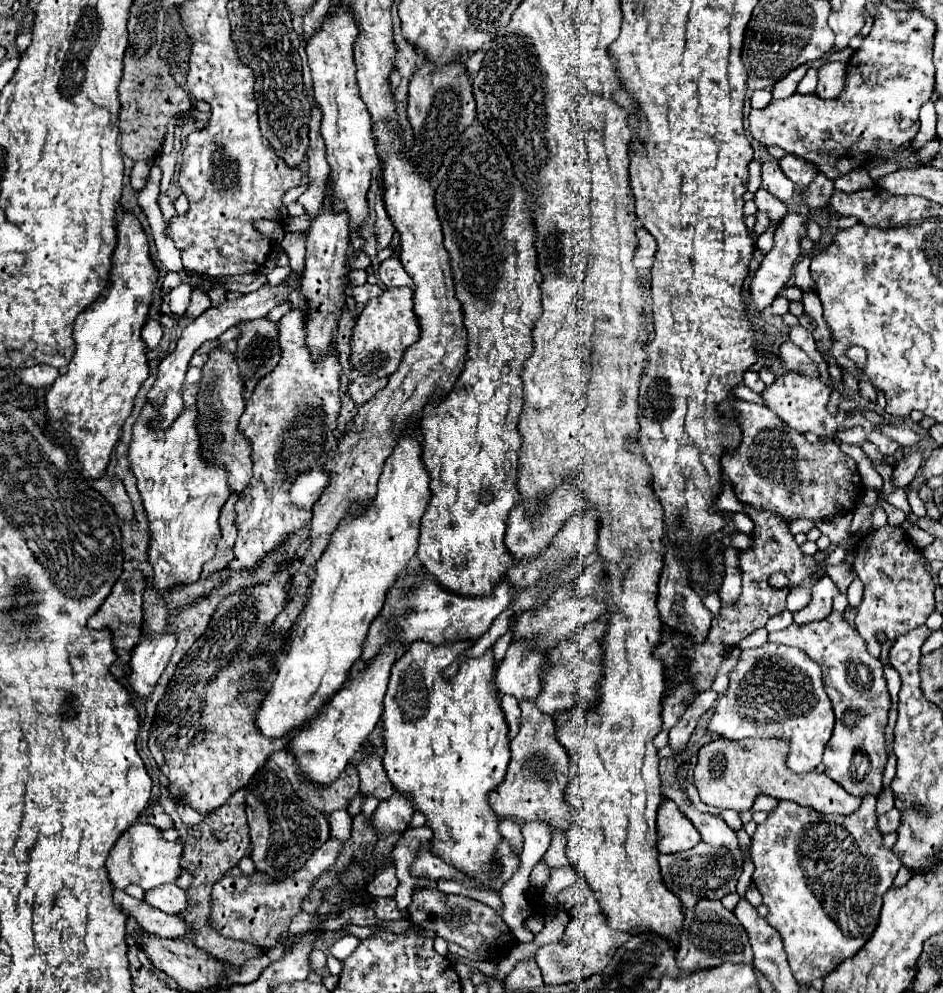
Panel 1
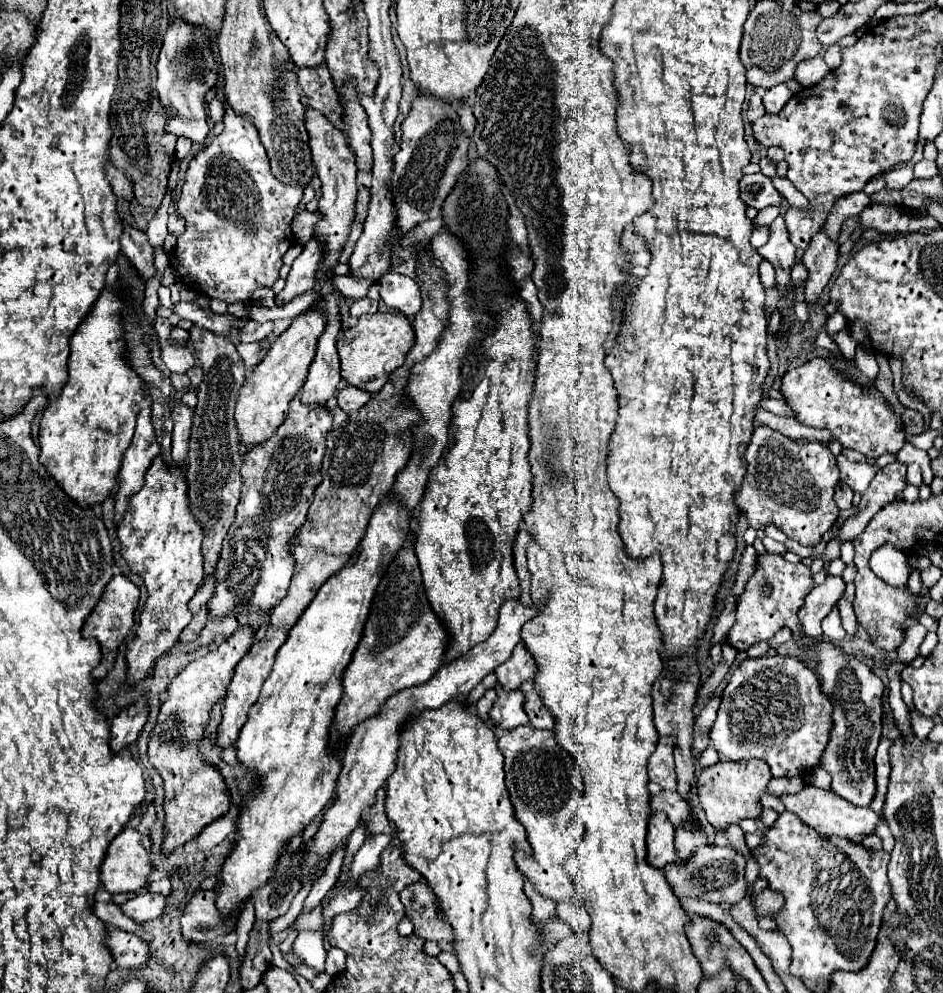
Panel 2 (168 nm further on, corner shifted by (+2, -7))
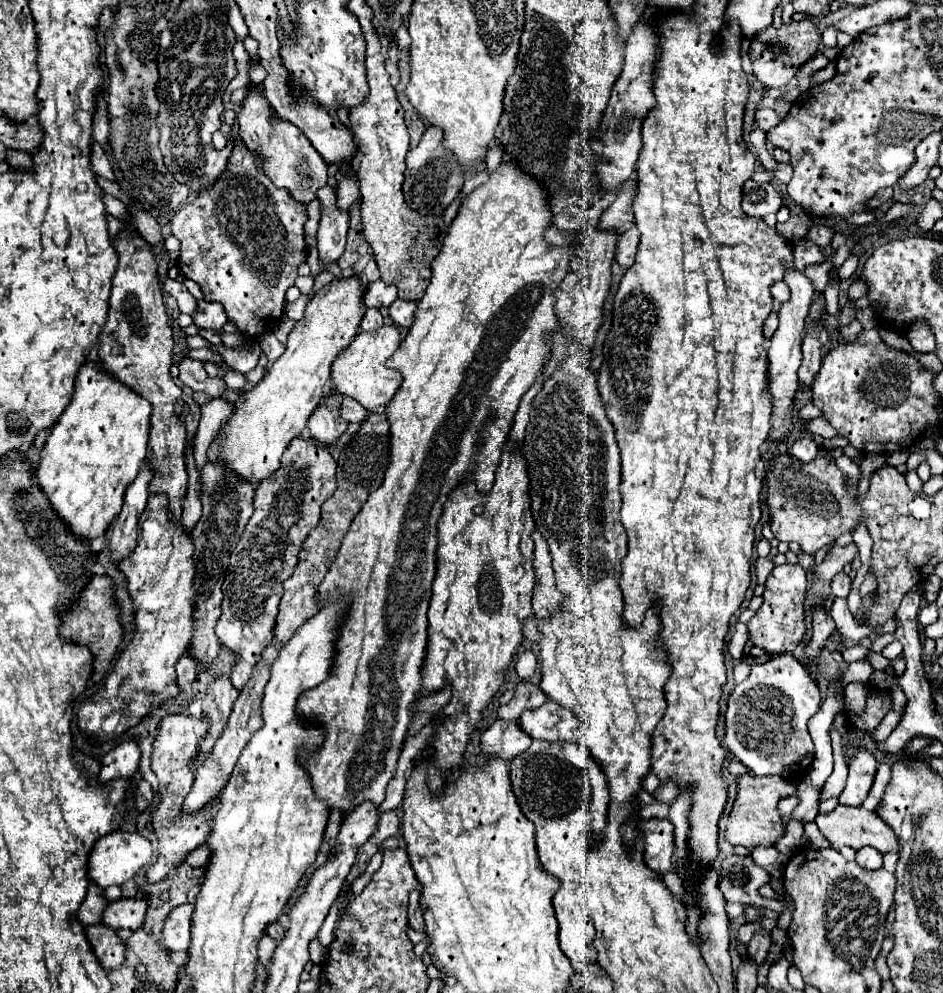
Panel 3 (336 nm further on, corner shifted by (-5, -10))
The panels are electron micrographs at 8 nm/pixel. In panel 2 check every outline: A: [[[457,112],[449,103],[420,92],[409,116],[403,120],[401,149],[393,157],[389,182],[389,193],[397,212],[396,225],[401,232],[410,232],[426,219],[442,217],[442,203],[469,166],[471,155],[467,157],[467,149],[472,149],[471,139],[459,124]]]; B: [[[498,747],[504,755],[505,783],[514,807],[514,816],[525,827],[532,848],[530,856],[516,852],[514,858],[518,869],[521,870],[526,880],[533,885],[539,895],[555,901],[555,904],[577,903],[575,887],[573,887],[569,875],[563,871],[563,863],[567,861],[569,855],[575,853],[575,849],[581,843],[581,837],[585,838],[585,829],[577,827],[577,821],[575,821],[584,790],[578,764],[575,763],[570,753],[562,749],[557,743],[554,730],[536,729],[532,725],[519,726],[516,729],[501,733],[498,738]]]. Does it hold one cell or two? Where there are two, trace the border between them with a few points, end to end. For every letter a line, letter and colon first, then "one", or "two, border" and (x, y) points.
A: one
B: one

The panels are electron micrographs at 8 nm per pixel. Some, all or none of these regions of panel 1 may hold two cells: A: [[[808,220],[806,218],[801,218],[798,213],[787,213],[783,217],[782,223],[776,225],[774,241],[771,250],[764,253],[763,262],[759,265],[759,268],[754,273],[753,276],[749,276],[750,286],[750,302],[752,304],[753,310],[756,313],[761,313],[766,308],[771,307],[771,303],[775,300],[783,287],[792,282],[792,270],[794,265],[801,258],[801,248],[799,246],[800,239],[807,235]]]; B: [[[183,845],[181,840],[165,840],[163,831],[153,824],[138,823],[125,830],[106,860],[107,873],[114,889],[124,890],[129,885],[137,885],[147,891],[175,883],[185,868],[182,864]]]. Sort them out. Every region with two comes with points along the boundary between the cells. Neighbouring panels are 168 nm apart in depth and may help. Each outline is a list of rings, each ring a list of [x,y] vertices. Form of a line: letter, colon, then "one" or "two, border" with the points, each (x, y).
A: one
B: one

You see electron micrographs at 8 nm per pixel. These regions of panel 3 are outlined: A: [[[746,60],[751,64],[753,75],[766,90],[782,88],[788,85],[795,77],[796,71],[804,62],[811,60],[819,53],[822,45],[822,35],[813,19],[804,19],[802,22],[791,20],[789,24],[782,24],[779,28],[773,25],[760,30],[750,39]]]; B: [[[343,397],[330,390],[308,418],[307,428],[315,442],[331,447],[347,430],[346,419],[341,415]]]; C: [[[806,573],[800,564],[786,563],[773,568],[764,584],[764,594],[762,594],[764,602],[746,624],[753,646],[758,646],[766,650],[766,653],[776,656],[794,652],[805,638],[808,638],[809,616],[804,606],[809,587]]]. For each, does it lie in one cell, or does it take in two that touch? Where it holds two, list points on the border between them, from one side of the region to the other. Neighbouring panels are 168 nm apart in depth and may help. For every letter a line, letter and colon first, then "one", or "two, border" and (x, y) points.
A: one
B: one
C: one

